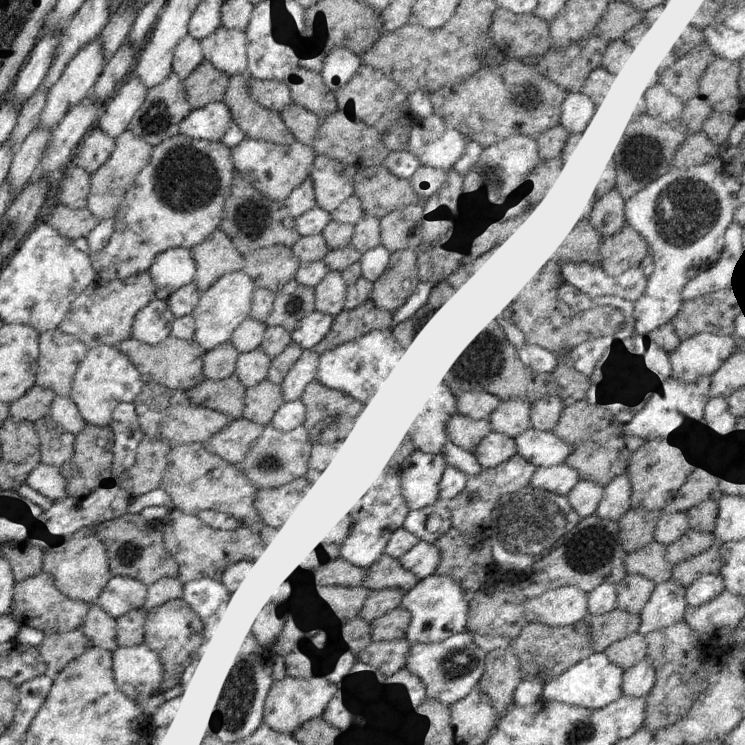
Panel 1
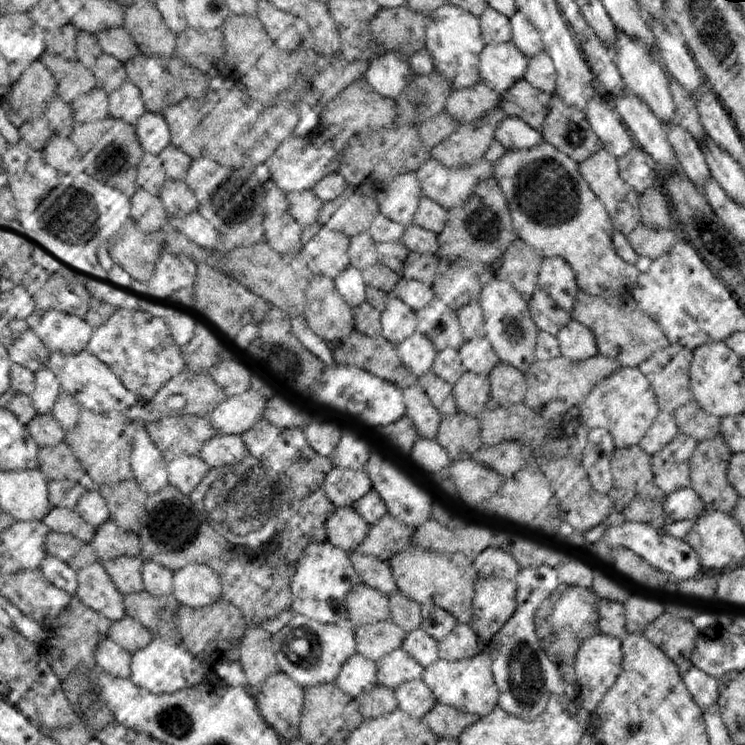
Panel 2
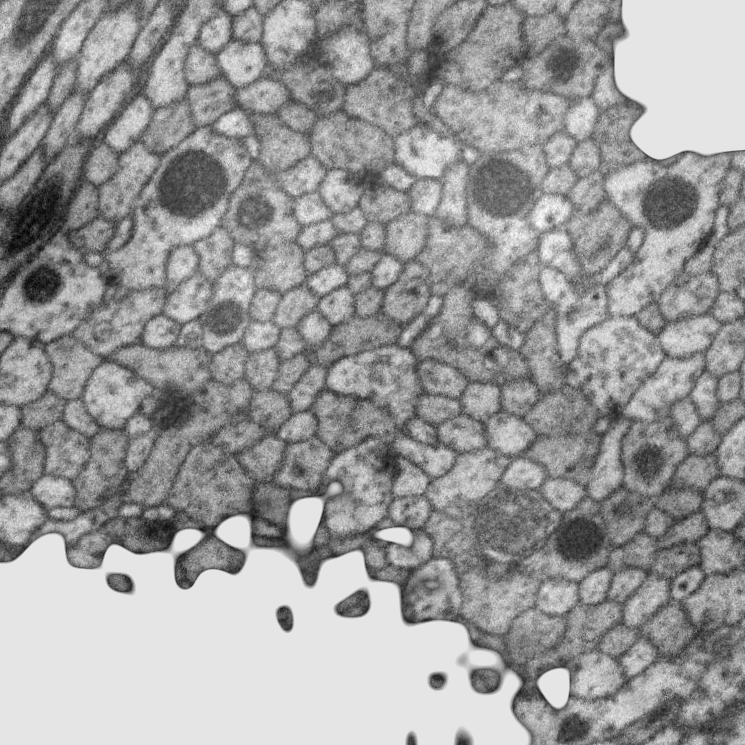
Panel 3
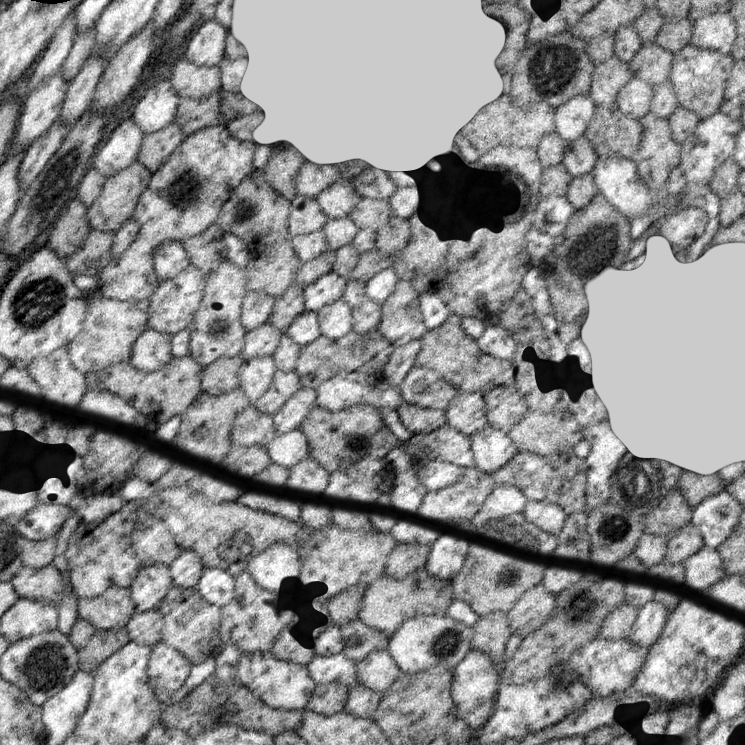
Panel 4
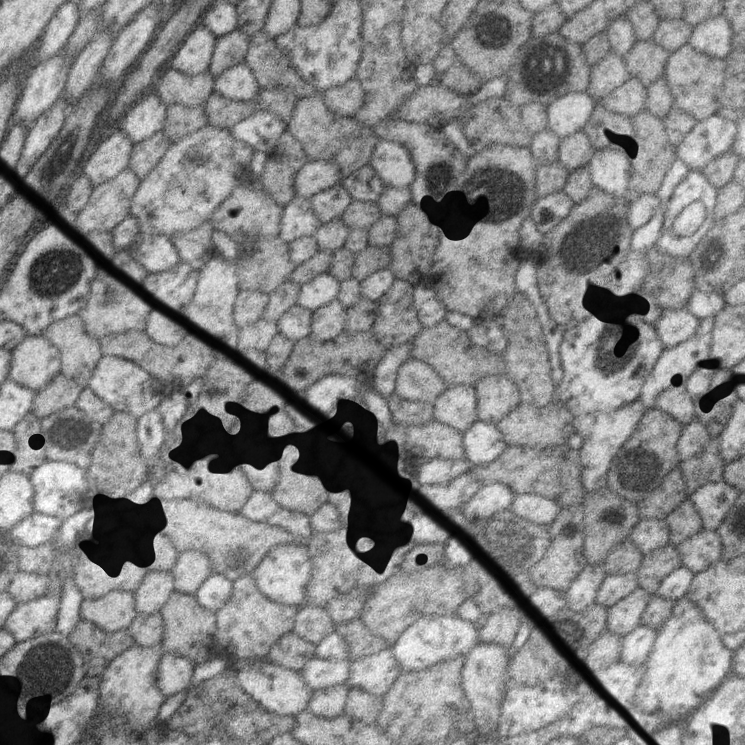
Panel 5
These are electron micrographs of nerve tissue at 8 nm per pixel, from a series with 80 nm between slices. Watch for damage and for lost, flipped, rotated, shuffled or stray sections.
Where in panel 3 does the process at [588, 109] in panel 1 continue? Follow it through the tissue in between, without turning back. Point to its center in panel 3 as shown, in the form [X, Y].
[581, 120]

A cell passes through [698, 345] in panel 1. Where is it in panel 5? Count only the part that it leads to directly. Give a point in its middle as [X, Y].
[675, 325]

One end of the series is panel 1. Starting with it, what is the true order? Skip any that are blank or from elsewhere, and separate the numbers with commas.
1, 2, 3, 4, 5

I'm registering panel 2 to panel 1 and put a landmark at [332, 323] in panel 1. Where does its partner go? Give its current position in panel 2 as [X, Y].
[391, 350]

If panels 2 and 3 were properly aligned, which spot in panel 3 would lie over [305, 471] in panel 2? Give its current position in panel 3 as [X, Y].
[451, 495]

